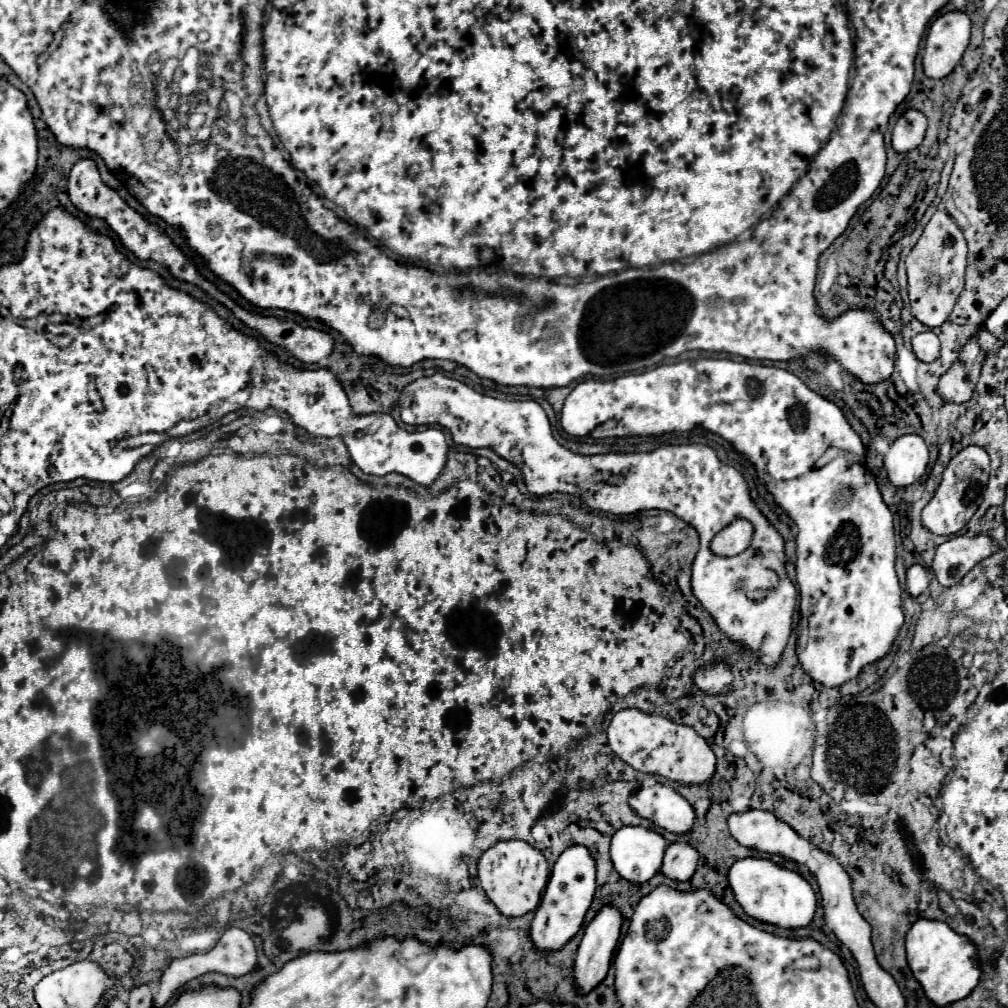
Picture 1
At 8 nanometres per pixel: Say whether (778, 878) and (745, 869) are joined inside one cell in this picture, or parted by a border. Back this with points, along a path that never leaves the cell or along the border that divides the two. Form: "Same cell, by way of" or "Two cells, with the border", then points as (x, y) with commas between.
Same cell, by way of (762, 871)

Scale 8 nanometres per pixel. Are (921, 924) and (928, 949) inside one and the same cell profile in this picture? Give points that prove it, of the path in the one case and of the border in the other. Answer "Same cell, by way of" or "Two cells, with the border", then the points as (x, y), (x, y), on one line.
Same cell, by way of (928, 937)

